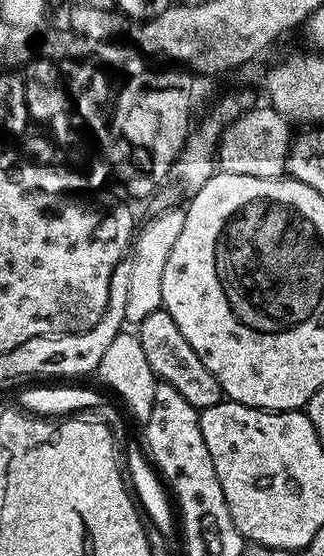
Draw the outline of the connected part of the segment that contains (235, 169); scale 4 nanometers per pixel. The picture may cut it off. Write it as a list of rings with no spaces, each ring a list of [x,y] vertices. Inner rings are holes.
[[[270,107],[248,108],[236,121],[224,128],[217,150],[218,168],[229,175],[282,177],[287,167],[287,152],[291,149],[292,140],[292,126],[277,110]]]

